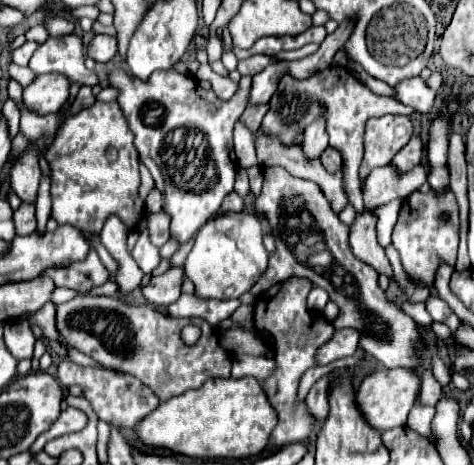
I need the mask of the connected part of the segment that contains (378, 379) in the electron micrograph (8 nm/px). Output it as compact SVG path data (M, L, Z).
M393 368L393 370L375 370L365 376L357 390L357 406L361 406L361 414L365 414L365 420L375 430L391 430L397 426L405 426L407 414L411 406L415 404L415 398L419 394L419 376L417 372Z

